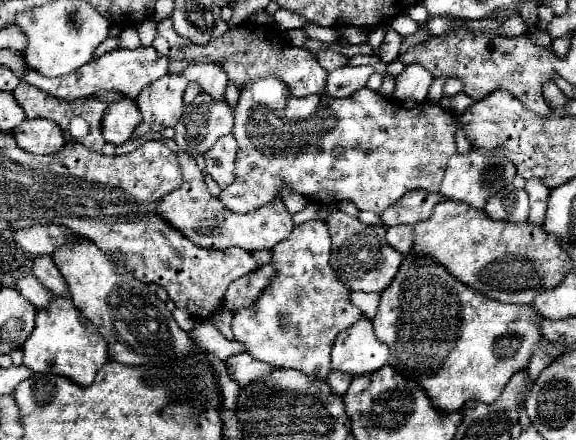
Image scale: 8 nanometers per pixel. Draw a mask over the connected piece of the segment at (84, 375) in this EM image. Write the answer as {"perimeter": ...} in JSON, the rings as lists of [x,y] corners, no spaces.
{"perimeter":[[[55,296],[49,304],[49,308],[37,312],[37,324],[27,342],[23,344],[25,360],[23,364],[39,374],[57,374],[65,376],[67,380],[89,386],[97,374],[97,370],[109,360],[107,354],[107,342],[95,326],[79,314],[79,310],[71,304],[71,298],[59,298]]]}

